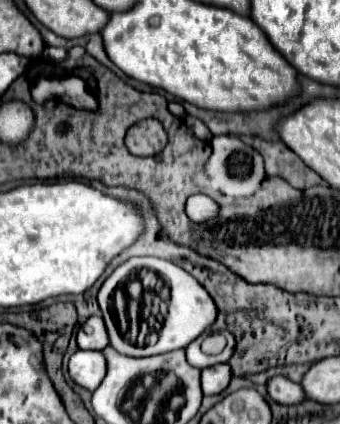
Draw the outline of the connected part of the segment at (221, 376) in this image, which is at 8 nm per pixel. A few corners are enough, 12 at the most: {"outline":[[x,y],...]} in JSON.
{"outline":[[228,363],[202,369],[204,395],[218,395],[230,383]]}

